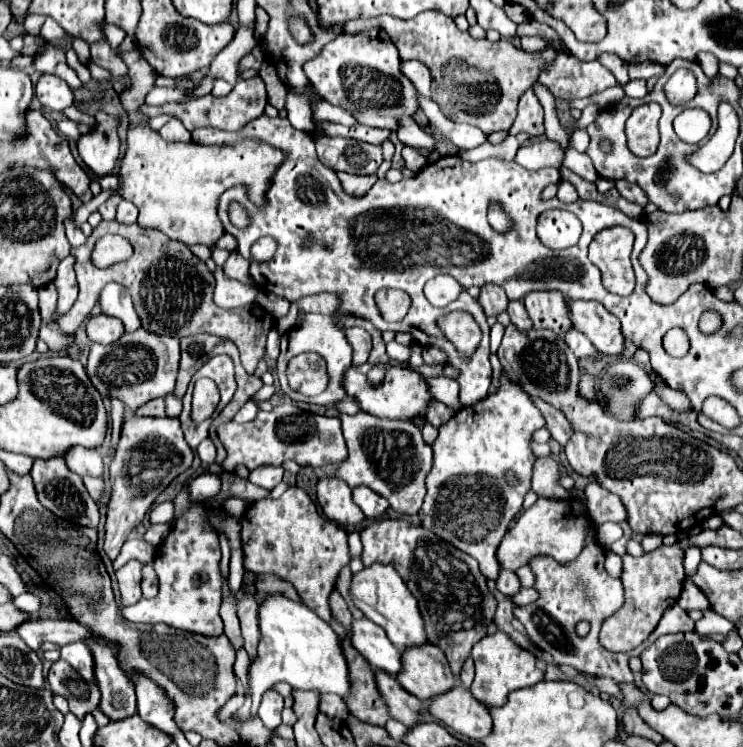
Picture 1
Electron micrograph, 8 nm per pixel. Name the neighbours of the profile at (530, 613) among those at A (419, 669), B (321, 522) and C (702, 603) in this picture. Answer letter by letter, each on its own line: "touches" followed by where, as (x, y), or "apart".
A: apart
B: apart
C: touches (681, 608)

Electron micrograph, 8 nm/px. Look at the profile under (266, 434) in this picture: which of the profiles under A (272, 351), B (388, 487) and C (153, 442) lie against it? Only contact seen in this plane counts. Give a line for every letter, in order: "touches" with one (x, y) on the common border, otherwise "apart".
A: apart
B: touches (344, 441)
C: apart

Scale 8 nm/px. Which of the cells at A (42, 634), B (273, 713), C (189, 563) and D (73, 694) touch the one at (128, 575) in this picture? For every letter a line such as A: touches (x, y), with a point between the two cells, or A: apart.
A: apart
B: apart
C: touches (133, 604)
D: apart

